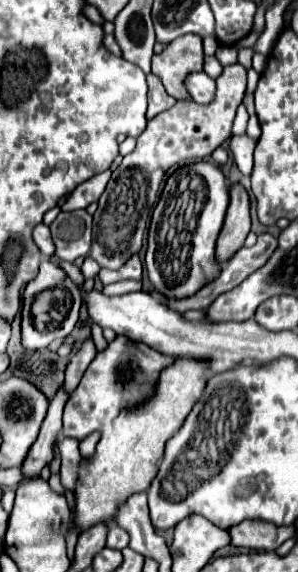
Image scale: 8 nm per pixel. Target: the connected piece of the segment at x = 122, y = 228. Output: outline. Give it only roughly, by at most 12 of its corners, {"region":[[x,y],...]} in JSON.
{"region":[[227,65],[211,105],[177,101],[137,137],[95,211],[91,257],[141,249],[169,169],[231,137],[247,69]]}

